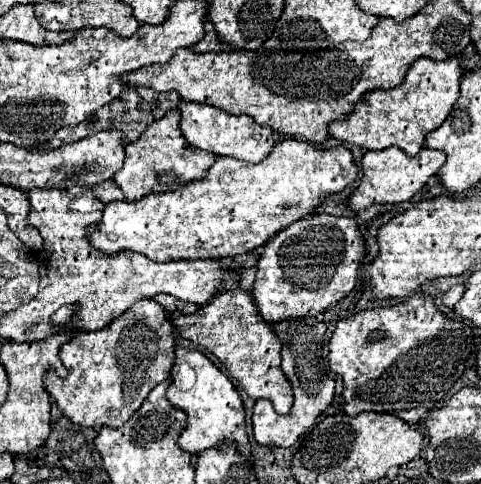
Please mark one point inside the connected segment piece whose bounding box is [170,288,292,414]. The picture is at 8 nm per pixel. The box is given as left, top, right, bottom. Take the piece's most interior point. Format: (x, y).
(229, 327)

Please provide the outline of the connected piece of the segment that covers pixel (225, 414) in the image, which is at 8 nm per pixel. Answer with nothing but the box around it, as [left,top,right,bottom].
[166,346,250,458]

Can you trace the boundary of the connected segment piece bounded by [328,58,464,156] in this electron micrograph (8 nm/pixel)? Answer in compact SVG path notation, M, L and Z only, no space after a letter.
M418 58L408 68L406 78L400 86L390 90L374 90L362 96L344 120L334 120L330 124L328 132L336 140L356 144L364 150L384 150L390 146L398 146L406 154L416 156L424 146L426 134L436 130L448 118L452 106L456 104L460 96L462 74L464 70L456 58L448 58L442 62Z

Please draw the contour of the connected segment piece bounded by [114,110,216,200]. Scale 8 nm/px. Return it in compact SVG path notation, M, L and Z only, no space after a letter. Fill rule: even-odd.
M170 110L166 114L168 116L154 120L136 142L126 146L124 166L122 166L122 170L118 170L114 174L114 182L124 192L126 200L138 200L138 198L146 196L148 192L168 192L190 180L198 180L200 176L206 174L206 168L210 168L216 160L216 156L210 152L204 152L204 150L198 152L198 150L190 148L190 144L186 142L186 138L180 132L180 126L178 126L180 114L176 110ZM164 174L172 174L174 180L162 182Z

